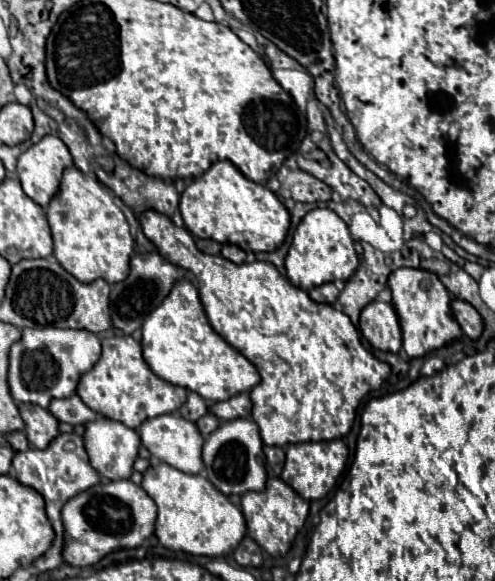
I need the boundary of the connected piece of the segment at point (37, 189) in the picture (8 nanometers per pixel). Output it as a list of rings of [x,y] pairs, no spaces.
[[[49,135],[21,153],[17,161],[17,175],[23,191],[47,209],[49,201],[59,191],[63,171],[71,165],[73,159],[65,143],[59,137]]]

